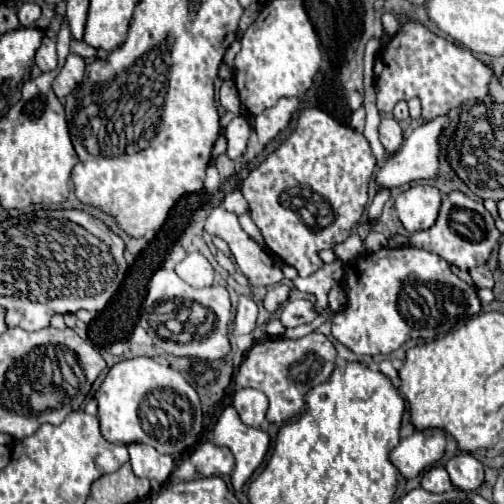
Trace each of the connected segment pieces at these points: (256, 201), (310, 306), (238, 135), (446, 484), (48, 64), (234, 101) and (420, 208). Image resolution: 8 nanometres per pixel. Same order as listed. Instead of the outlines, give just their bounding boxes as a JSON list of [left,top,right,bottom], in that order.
[[242,98,376,276],[280,298,318,328],[226,116,250,160],[422,466,452,494],[36,36,58,72],[220,80,242,114],[396,184,442,232]]

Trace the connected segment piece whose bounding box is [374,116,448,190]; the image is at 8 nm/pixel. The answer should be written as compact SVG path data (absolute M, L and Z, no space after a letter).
M440 116L436 120L430 120L422 126L418 126L404 142L402 146L394 152L394 156L390 156L376 172L374 182L378 186L378 190L392 190L392 188L400 188L408 182L414 180L422 180L422 178L434 178L438 172L438 136L444 130L444 126L448 124L446 116Z

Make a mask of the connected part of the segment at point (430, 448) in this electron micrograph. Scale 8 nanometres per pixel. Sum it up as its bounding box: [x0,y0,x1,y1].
[390,428,448,478]

